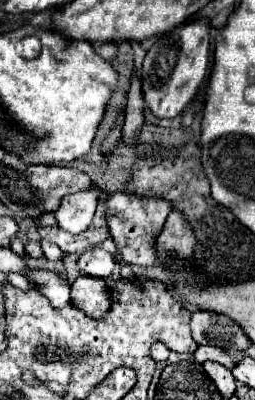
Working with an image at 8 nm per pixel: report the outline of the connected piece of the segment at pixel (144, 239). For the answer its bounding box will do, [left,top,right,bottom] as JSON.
[105,192,173,268]

